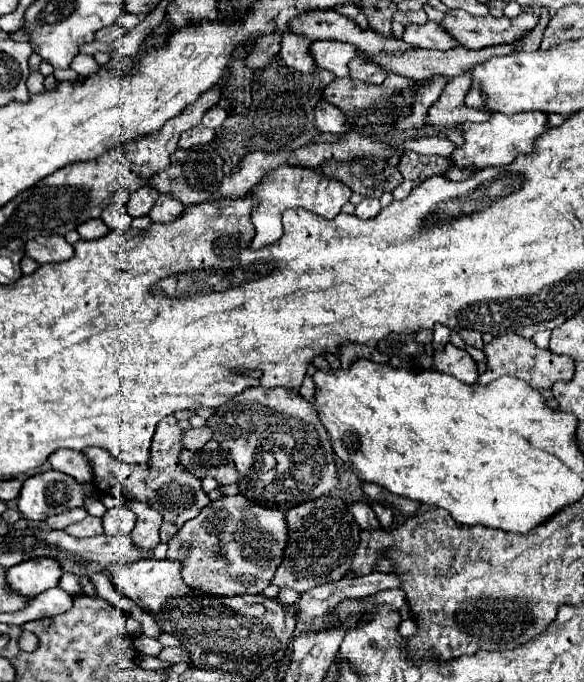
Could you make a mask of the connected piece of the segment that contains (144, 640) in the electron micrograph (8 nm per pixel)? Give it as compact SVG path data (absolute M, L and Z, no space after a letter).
M137 636L135 638L135 648L141 652L141 654L151 654L151 656L157 656L161 652L161 644L153 638L147 638L147 636Z

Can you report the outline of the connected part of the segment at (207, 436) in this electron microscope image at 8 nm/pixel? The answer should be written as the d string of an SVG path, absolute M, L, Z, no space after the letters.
M203 426L203 428L191 428L191 430L187 430L185 436L183 436L183 444L185 444L185 448L189 448L189 450L199 450L199 448L203 448L211 438L213 438L211 428L207 428L207 426Z

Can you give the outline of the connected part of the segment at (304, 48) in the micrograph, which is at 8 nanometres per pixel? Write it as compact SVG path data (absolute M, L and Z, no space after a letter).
M285 32L281 40L281 50L279 50L279 56L285 62L285 66L301 74L311 74L315 70L315 64L313 64L313 58L309 56L309 44L311 42L305 40L303 36Z

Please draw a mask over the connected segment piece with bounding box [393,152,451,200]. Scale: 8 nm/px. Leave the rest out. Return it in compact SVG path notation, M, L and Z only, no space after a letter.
M405 152L399 158L399 172L403 174L403 184L399 188L395 188L393 196L395 200L403 200L409 196L409 192L421 184L423 180L443 174L449 168L449 160L445 160L443 156L423 156L423 154L415 154L415 152Z

